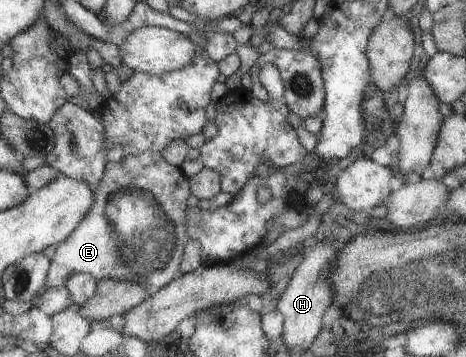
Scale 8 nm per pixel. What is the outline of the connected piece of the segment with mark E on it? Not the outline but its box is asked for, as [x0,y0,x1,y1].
[36,151,189,295]

